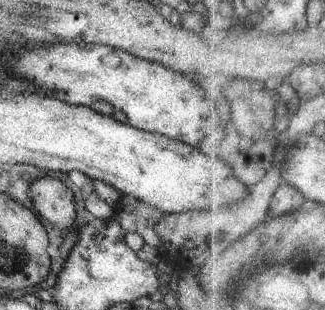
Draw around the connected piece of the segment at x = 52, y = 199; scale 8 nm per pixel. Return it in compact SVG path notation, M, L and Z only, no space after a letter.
M44 176L35 179L29 185L29 196L31 196L31 202L35 206L35 210L39 212L41 218L47 218L49 222L55 224L59 230L68 230L70 226L73 226L76 220L76 204L72 195L72 191L69 187L61 182L61 179Z

